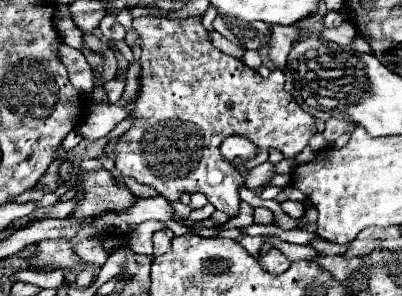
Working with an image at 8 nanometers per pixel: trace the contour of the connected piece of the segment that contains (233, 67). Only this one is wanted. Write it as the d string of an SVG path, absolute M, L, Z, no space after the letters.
M141 16L133 20L133 28L141 36L141 88L135 102L131 102L131 110L135 112L133 126L115 144L117 172L155 188L167 200L179 200L183 192L201 192L217 210L237 216L243 178L241 172L235 172L235 168L223 160L219 150L221 142L227 136L239 134L247 136L260 149L277 148L285 158L295 158L317 132L313 116L283 90L285 76L281 70L275 70L265 80L241 60L219 52L207 40L207 30L199 18L167 20Z

